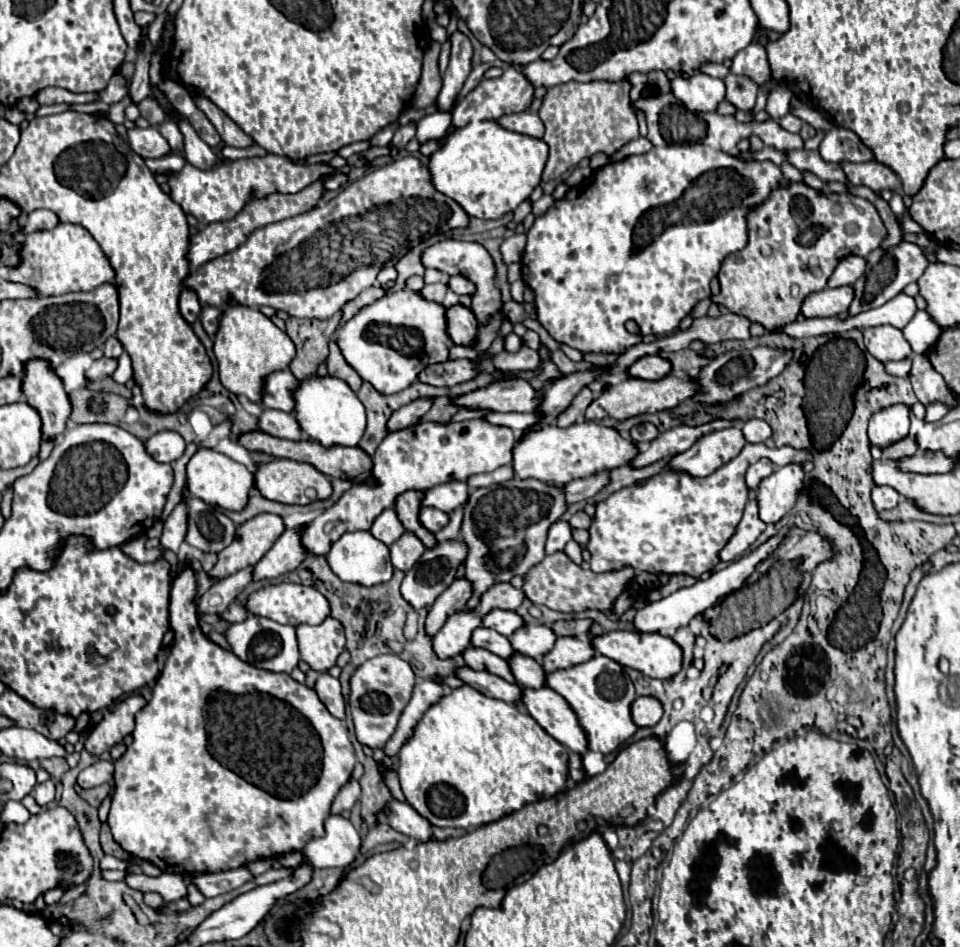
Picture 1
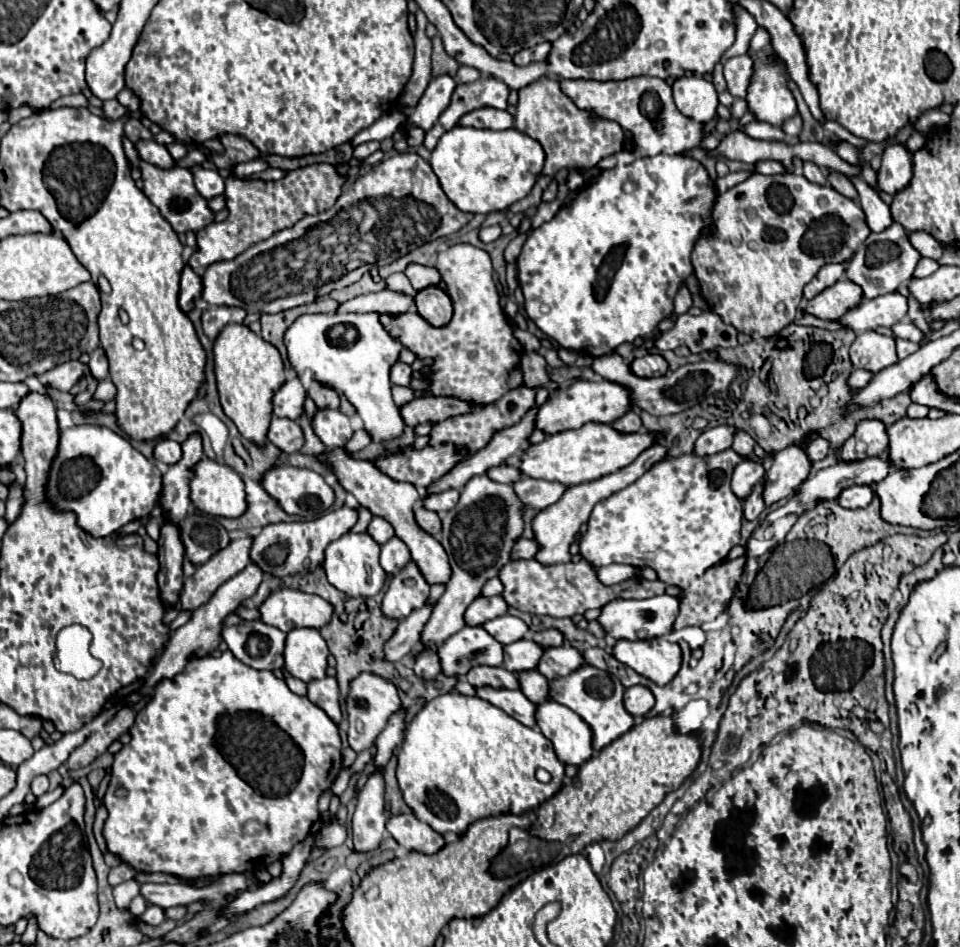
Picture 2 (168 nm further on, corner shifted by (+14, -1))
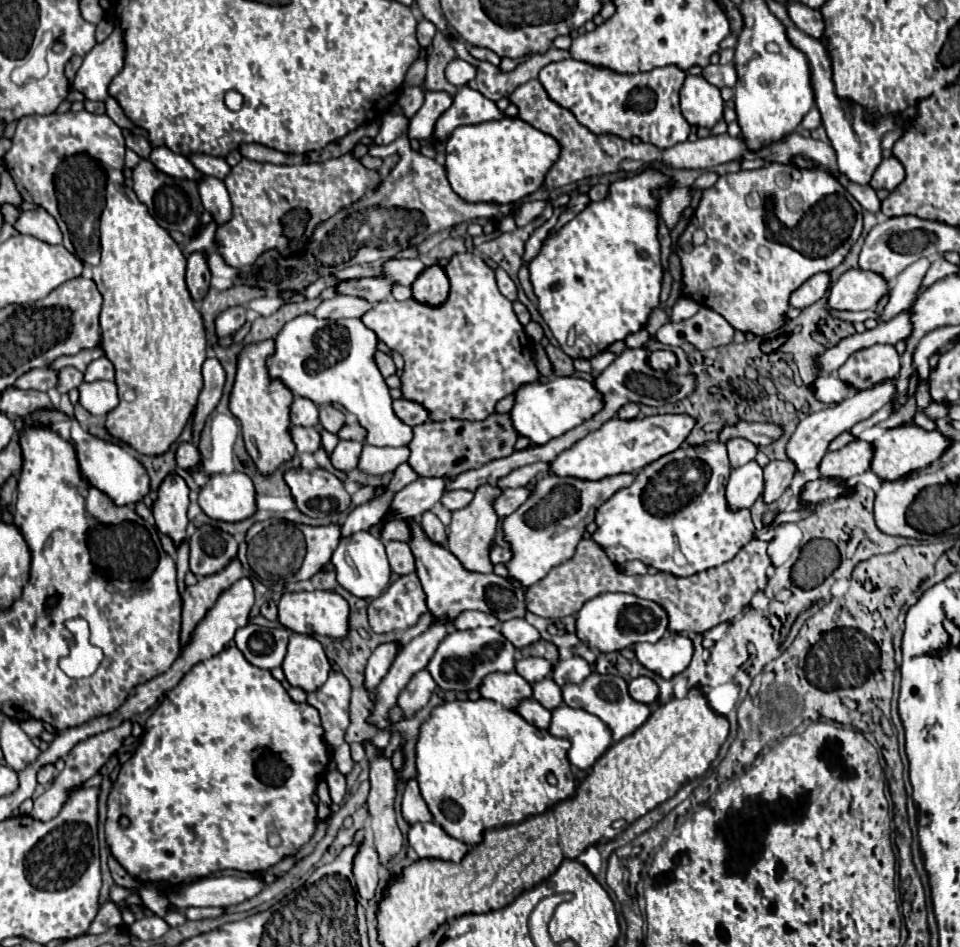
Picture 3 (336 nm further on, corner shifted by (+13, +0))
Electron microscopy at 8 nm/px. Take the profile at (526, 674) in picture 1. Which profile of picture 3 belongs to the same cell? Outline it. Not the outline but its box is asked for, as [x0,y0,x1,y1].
[532,676,562,710]

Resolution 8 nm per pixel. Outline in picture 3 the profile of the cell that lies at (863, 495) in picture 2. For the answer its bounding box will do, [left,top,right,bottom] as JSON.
[800,478,854,504]

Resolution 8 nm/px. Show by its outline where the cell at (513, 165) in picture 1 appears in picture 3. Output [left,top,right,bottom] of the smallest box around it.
[446,118,558,204]

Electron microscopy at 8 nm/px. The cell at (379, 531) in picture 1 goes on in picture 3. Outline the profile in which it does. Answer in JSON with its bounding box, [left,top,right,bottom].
[380,520,410,542]

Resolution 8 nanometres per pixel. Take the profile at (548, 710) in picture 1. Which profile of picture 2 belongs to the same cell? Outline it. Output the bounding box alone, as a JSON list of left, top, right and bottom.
[535,701,593,765]

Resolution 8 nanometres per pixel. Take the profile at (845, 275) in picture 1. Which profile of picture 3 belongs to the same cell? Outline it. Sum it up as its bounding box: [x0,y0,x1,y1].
[790,272,830,308]

